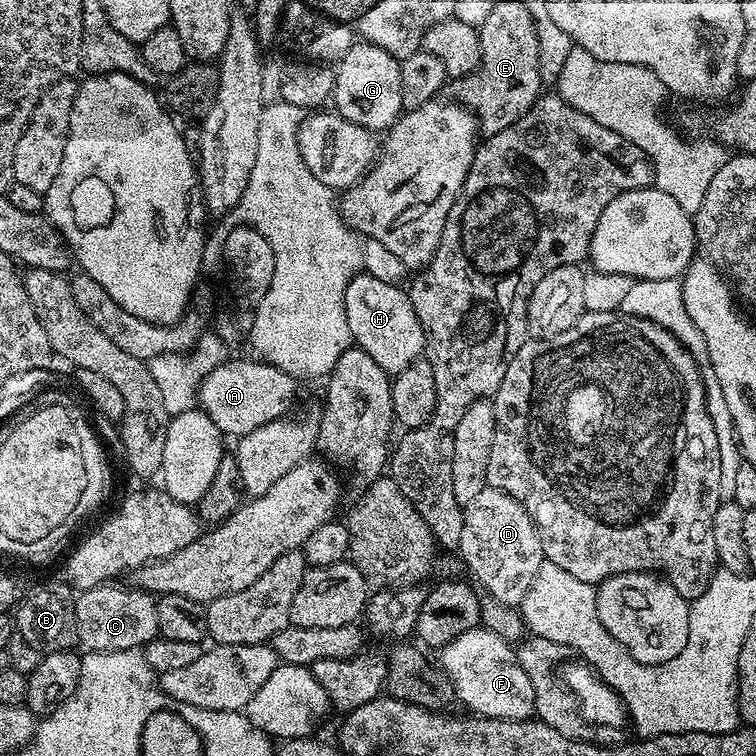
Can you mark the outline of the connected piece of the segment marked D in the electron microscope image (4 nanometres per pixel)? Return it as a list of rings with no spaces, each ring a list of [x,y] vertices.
[[[487,486],[471,493],[463,510],[464,521],[458,555],[472,571],[471,579],[481,589],[484,587],[495,603],[520,606],[526,592],[530,590],[534,574],[545,563],[540,535],[530,514],[526,514],[524,507],[514,498],[510,498],[510,494]]]

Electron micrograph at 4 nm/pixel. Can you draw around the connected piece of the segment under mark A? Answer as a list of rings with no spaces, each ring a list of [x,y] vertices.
[[[259,358],[251,359],[225,359],[213,372],[206,374],[199,386],[199,407],[225,437],[239,438],[250,434],[250,430],[258,430],[258,426],[266,422],[287,417],[288,407],[296,396],[298,384],[293,376]]]

